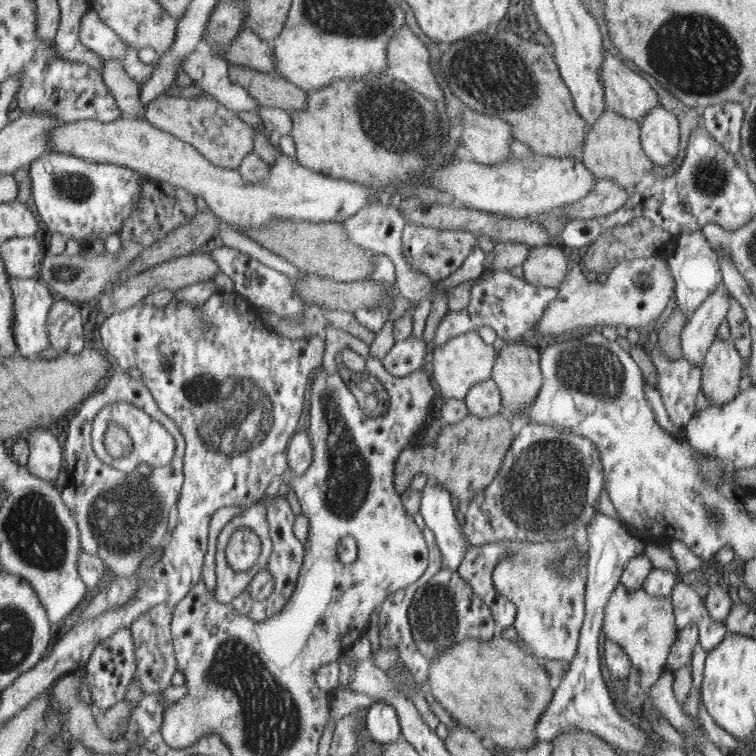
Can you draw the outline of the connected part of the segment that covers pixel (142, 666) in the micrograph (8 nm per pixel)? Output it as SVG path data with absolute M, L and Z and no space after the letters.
M162 603L150 608L148 612L138 616L129 627L130 636L134 640L134 656L137 660L137 671L133 681L140 681L145 694L157 693L171 686L173 674L177 671L175 651L171 636L171 619L173 608Z

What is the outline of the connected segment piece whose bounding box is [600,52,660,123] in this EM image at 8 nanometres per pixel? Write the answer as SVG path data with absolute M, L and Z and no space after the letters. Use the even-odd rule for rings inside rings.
M609 52L601 64L600 79L604 84L608 109L628 120L640 123L660 106L650 83Z

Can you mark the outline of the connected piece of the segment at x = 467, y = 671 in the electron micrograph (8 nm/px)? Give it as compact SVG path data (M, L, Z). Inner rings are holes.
M496 635L490 642L465 640L449 651L444 651L430 663L429 675L425 687L430 689L449 716L463 727L470 728L484 741L492 742L503 749L518 750L536 747L536 731L542 715L549 708L556 689L550 681L547 669L537 660L531 651L514 640L505 640Z

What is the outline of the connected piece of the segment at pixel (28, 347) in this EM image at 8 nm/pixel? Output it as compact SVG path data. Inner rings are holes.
M10 277L9 284L16 301L16 319L13 320L13 336L16 337L18 354L32 358L32 354L38 354L40 350L50 349L48 316L50 308L54 304L54 298L39 278Z

